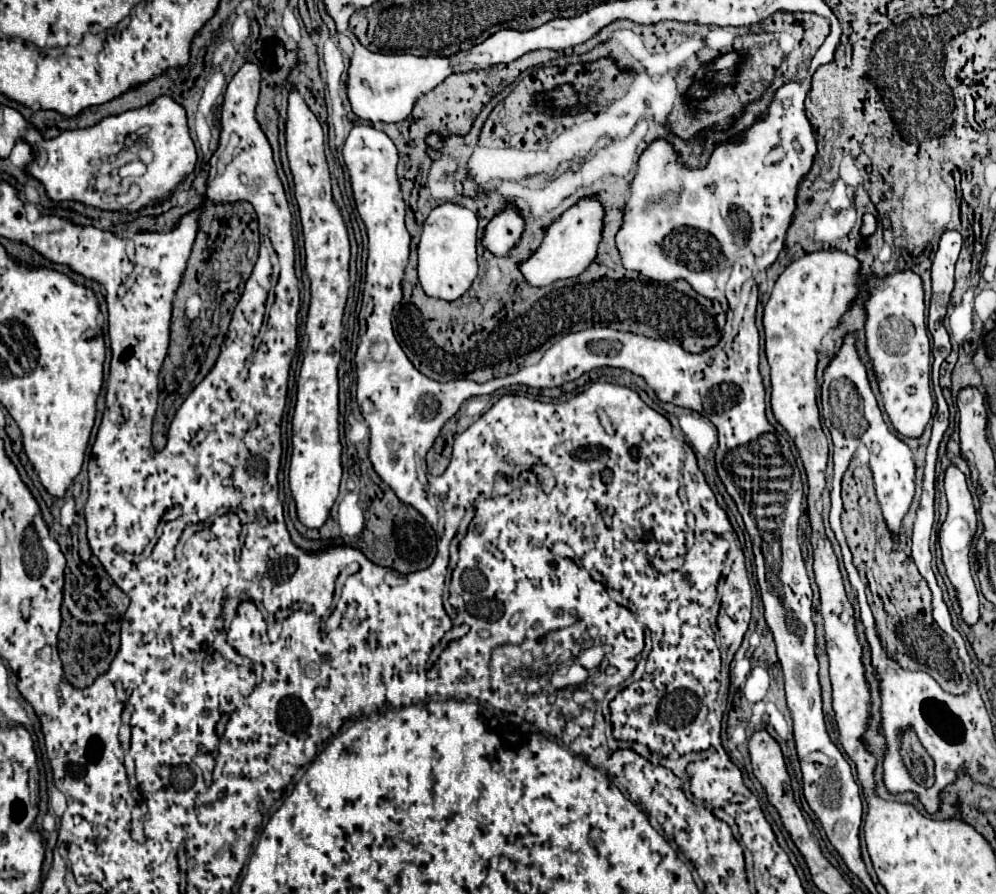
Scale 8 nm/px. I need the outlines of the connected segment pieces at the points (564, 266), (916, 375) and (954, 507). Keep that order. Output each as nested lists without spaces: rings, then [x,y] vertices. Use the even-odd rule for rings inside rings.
[[[597,195],[581,197],[573,207],[563,211],[551,225],[543,229],[543,241],[525,261],[519,263],[519,271],[531,287],[547,287],[559,279],[571,279],[581,275],[595,259],[605,227],[605,209]]]
[[[913,271],[889,275],[885,279],[871,279],[871,297],[867,311],[867,353],[871,357],[879,389],[885,399],[885,413],[895,431],[905,437],[921,437],[931,419],[931,345],[925,325],[923,285]]]
[[[949,465],[945,469],[945,495],[947,495],[947,503],[949,503],[949,511],[947,511],[947,519],[943,521],[941,529],[939,529],[939,547],[941,547],[941,555],[943,555],[943,565],[947,571],[947,577],[951,581],[951,585],[955,587],[955,595],[961,607],[961,619],[967,625],[975,625],[979,619],[979,593],[973,581],[973,573],[971,573],[971,565],[969,565],[969,549],[971,549],[971,539],[973,533],[977,529],[977,515],[975,515],[975,507],[973,507],[973,499],[971,493],[967,489],[967,481],[965,475],[955,467]]]

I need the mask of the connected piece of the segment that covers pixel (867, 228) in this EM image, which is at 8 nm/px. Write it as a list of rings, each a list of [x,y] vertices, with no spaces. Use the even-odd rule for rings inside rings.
[[[863,215],[863,243],[859,243],[857,249],[861,249],[863,245],[867,245],[867,237],[873,235],[873,231],[877,229],[878,222],[875,215]]]

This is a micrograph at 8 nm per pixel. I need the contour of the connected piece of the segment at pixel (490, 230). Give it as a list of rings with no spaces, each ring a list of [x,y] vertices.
[[[507,203],[485,225],[481,245],[487,251],[491,251],[495,257],[505,257],[521,241],[523,229],[525,229],[525,221],[519,215],[519,209]]]

